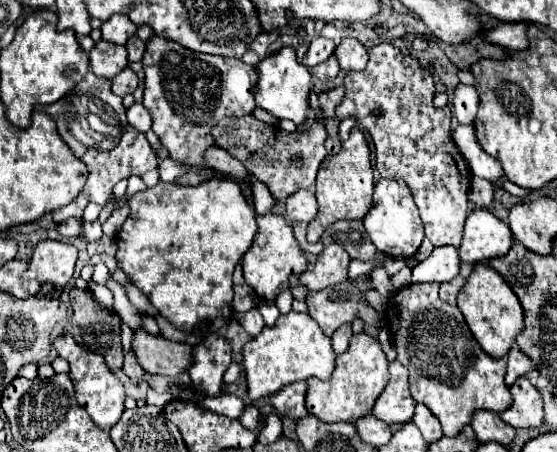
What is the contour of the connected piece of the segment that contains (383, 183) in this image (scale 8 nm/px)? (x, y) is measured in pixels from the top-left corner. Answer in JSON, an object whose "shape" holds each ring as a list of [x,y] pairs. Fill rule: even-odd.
{"shape":[[[378,180],[372,194],[372,208],[364,216],[364,228],[382,254],[392,258],[410,258],[416,254],[424,238],[424,228],[414,198],[404,180]]]}

